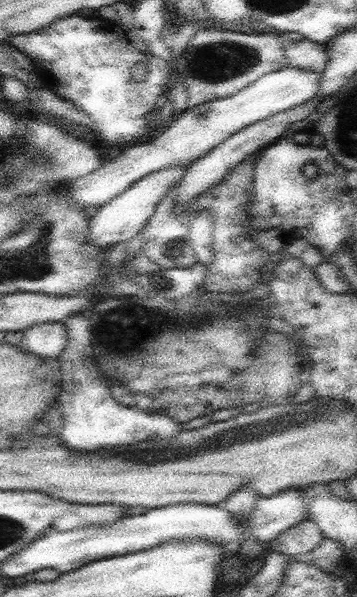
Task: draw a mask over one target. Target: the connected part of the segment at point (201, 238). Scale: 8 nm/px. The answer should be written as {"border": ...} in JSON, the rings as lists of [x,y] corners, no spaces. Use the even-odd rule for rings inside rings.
{"border":[[[203,210],[191,217],[189,224],[189,239],[193,244],[197,261],[209,267],[214,257],[214,217],[209,210]]]}

